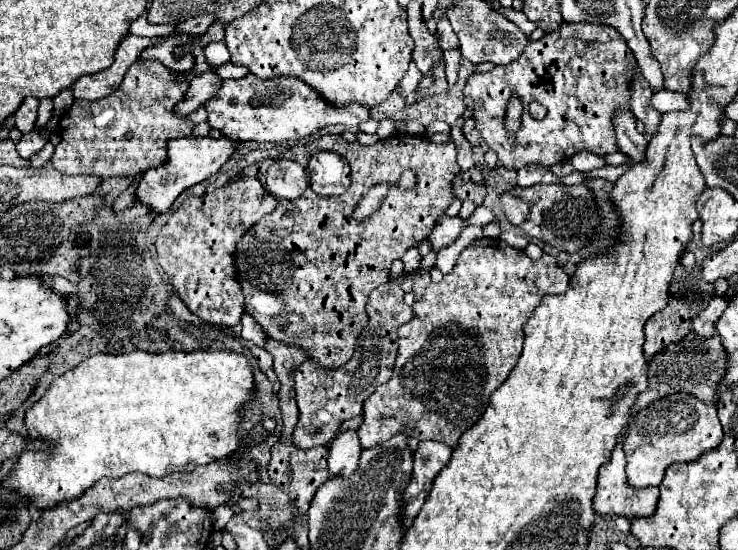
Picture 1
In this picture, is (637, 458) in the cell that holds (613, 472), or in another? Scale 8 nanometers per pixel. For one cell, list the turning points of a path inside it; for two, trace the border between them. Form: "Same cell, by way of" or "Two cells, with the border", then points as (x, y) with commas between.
Two cells, with the border (625, 434), (623, 448), (627, 461), (626, 475), (628, 476), (628, 483), (632, 485), (633, 488), (648, 488), (649, 486), (659, 486)

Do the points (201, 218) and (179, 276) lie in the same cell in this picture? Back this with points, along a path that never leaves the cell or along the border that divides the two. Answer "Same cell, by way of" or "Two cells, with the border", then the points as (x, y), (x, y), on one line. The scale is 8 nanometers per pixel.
Same cell, by way of (187, 243)

